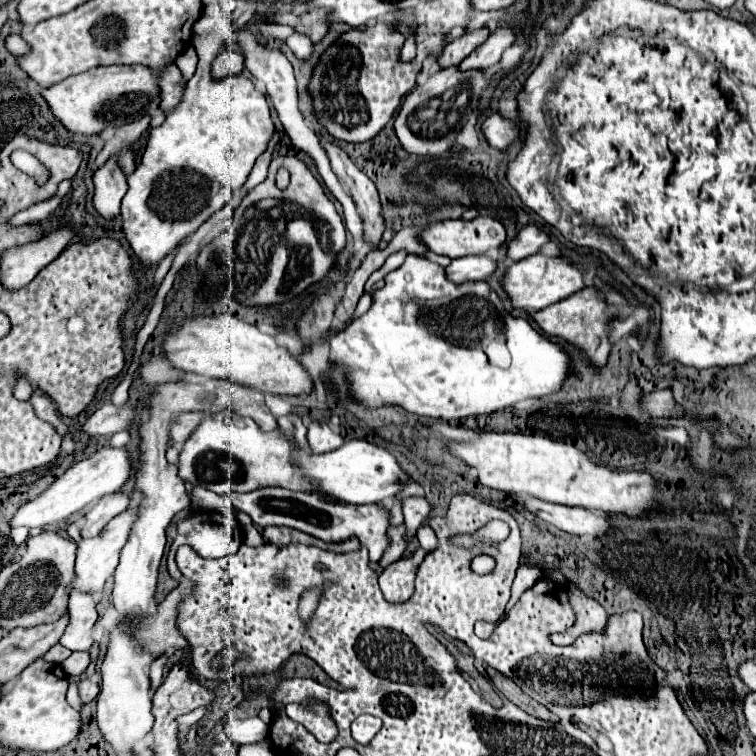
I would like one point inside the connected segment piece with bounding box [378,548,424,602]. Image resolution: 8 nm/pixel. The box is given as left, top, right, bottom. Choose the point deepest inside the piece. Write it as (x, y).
(397, 581)

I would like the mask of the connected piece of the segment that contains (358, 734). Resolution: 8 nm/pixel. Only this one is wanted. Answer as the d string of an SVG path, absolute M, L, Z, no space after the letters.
M368 714L360 715L351 724L352 737L362 745L368 744L378 732L380 722L382 720L378 720L374 716Z

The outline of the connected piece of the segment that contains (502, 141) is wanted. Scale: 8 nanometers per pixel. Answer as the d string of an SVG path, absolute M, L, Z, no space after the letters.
M490 114L482 122L482 134L492 148L504 150L518 136L518 126L516 126L516 122L506 120L500 114Z

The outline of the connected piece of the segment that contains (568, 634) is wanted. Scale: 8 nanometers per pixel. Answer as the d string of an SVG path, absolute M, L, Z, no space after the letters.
M566 582L566 590L568 590L570 606L575 612L576 624L562 634L554 634L552 642L554 644L572 644L582 634L604 632L606 622L608 622L606 610L596 600L588 598L582 590L578 590L574 584Z

